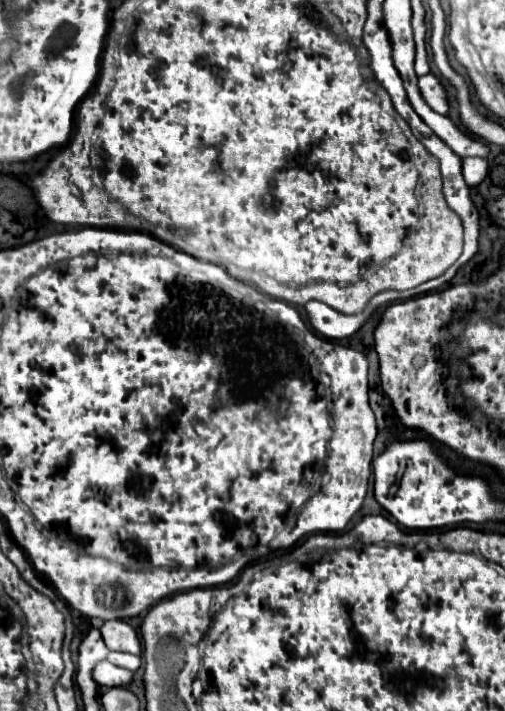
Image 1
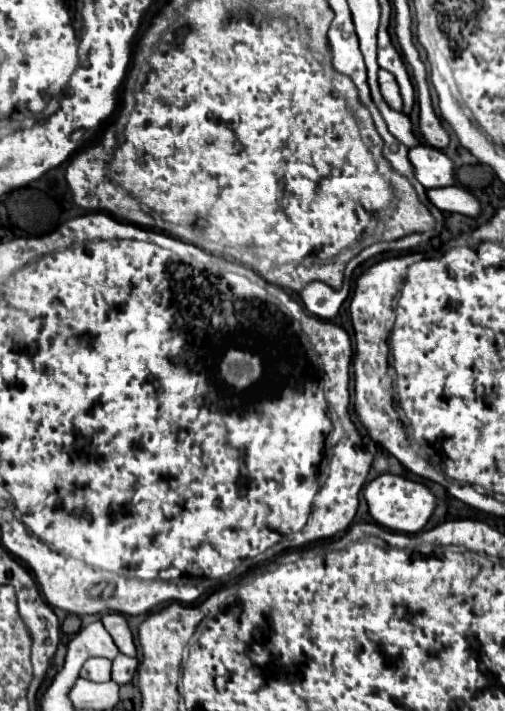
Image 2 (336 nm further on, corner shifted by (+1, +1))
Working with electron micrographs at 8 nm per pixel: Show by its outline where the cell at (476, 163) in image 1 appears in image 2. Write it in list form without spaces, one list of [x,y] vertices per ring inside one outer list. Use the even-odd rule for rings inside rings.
[[[418,144],[410,148],[408,158],[414,168],[414,178],[424,188],[438,188],[438,186],[454,184],[454,164],[442,150],[434,150],[432,146]]]

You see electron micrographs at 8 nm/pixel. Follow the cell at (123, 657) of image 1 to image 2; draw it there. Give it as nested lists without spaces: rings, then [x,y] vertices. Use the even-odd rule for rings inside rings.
[[[118,654],[112,660],[112,680],[118,682],[118,684],[128,684],[128,682],[132,682],[132,678],[136,674],[136,668],[138,668],[138,660],[136,658]]]

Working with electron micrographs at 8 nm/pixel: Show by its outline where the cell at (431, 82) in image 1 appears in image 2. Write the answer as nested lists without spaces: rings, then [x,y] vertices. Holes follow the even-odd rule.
[[[380,70],[378,84],[380,84],[380,92],[382,92],[382,98],[386,100],[386,104],[390,104],[394,110],[402,110],[402,96],[400,96],[396,78],[390,72]]]

